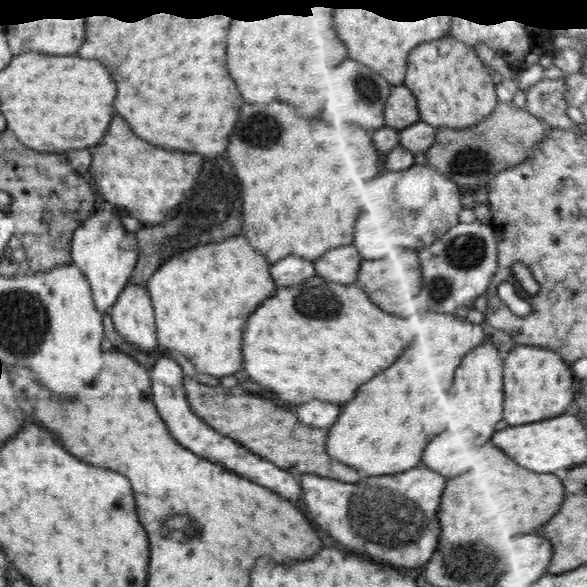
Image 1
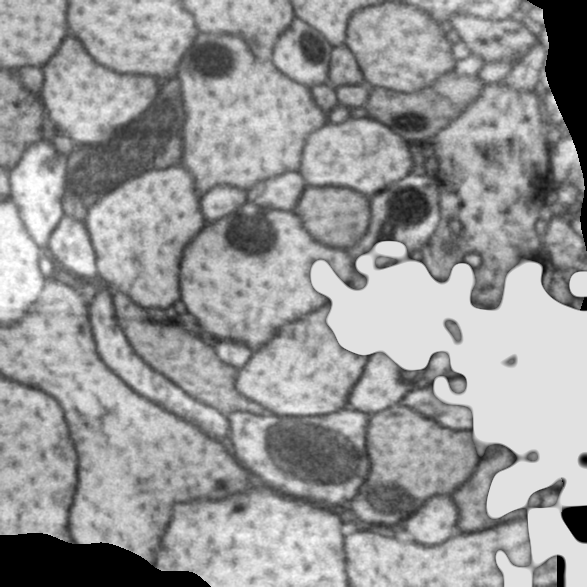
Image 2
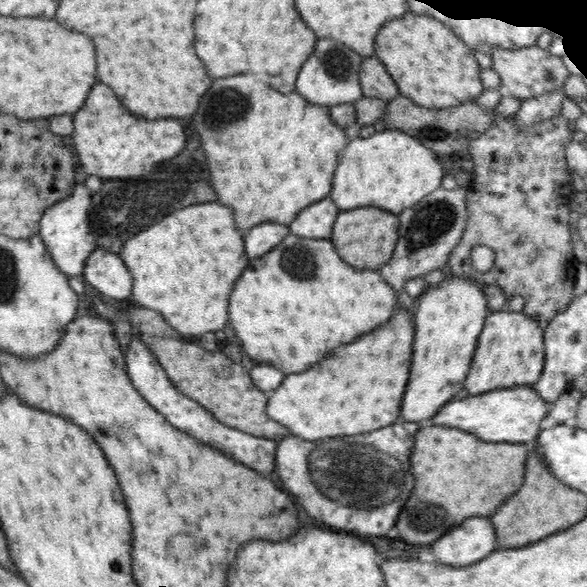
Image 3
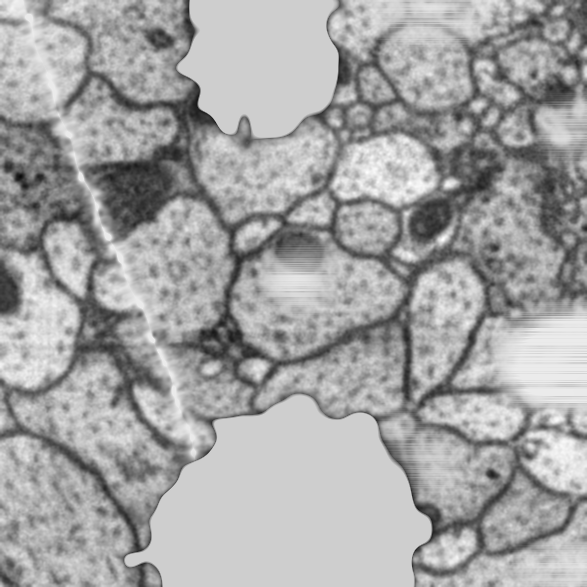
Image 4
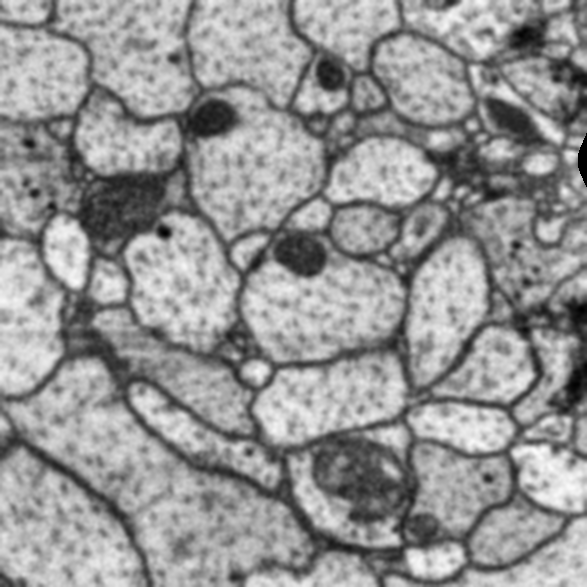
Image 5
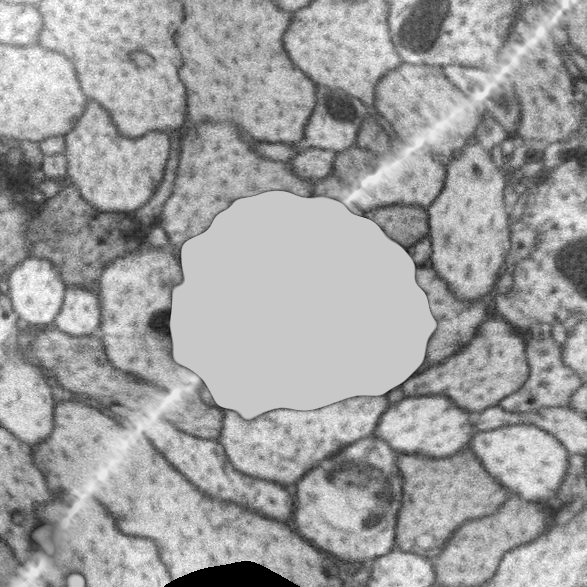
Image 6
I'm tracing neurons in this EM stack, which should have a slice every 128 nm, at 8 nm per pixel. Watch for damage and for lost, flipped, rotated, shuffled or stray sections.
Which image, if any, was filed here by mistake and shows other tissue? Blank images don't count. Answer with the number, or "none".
none

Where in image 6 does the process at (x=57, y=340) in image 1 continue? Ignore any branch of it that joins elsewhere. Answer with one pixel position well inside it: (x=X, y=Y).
(x=23, y=405)

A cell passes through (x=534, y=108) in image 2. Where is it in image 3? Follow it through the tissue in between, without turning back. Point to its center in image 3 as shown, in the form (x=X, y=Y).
(x=518, y=206)

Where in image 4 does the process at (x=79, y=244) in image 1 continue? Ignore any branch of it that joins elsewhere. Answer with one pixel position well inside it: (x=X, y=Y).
(x=69, y=251)

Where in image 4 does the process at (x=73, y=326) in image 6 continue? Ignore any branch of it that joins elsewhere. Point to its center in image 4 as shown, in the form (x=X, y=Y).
(x=111, y=288)

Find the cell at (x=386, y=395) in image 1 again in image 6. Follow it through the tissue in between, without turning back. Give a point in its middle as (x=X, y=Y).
(x=287, y=421)

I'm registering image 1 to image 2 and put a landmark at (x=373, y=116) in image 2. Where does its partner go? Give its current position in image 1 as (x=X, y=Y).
(x=426, y=165)

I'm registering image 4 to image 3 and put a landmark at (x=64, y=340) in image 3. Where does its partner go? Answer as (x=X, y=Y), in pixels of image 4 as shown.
(x=71, y=359)

